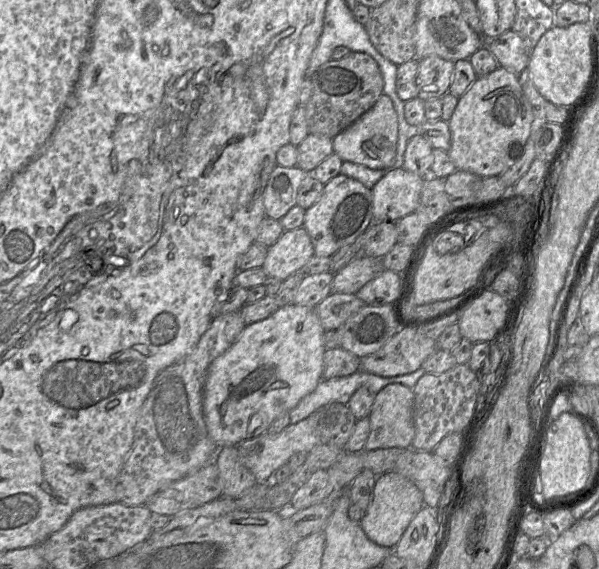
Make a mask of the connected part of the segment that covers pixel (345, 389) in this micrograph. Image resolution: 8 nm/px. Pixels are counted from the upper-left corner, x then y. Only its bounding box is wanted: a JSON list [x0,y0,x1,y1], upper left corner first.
[289,367,425,424]

